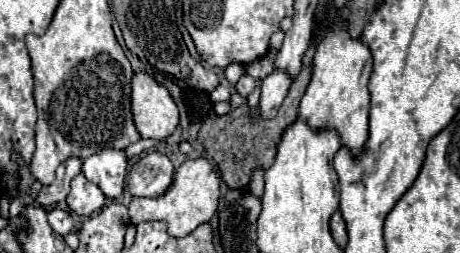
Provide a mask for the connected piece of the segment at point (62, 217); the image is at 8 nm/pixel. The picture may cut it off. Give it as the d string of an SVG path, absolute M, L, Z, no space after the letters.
M54 209L54 211L52 211L52 227L54 227L54 231L60 233L60 235L78 233L76 223L74 223L74 217L72 217L68 211L62 211L62 209Z

